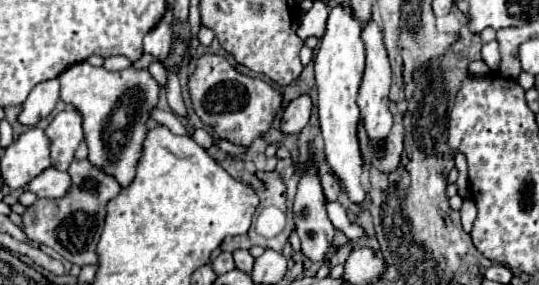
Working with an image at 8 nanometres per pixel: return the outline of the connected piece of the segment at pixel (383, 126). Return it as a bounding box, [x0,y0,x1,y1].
[358,21,392,149]

